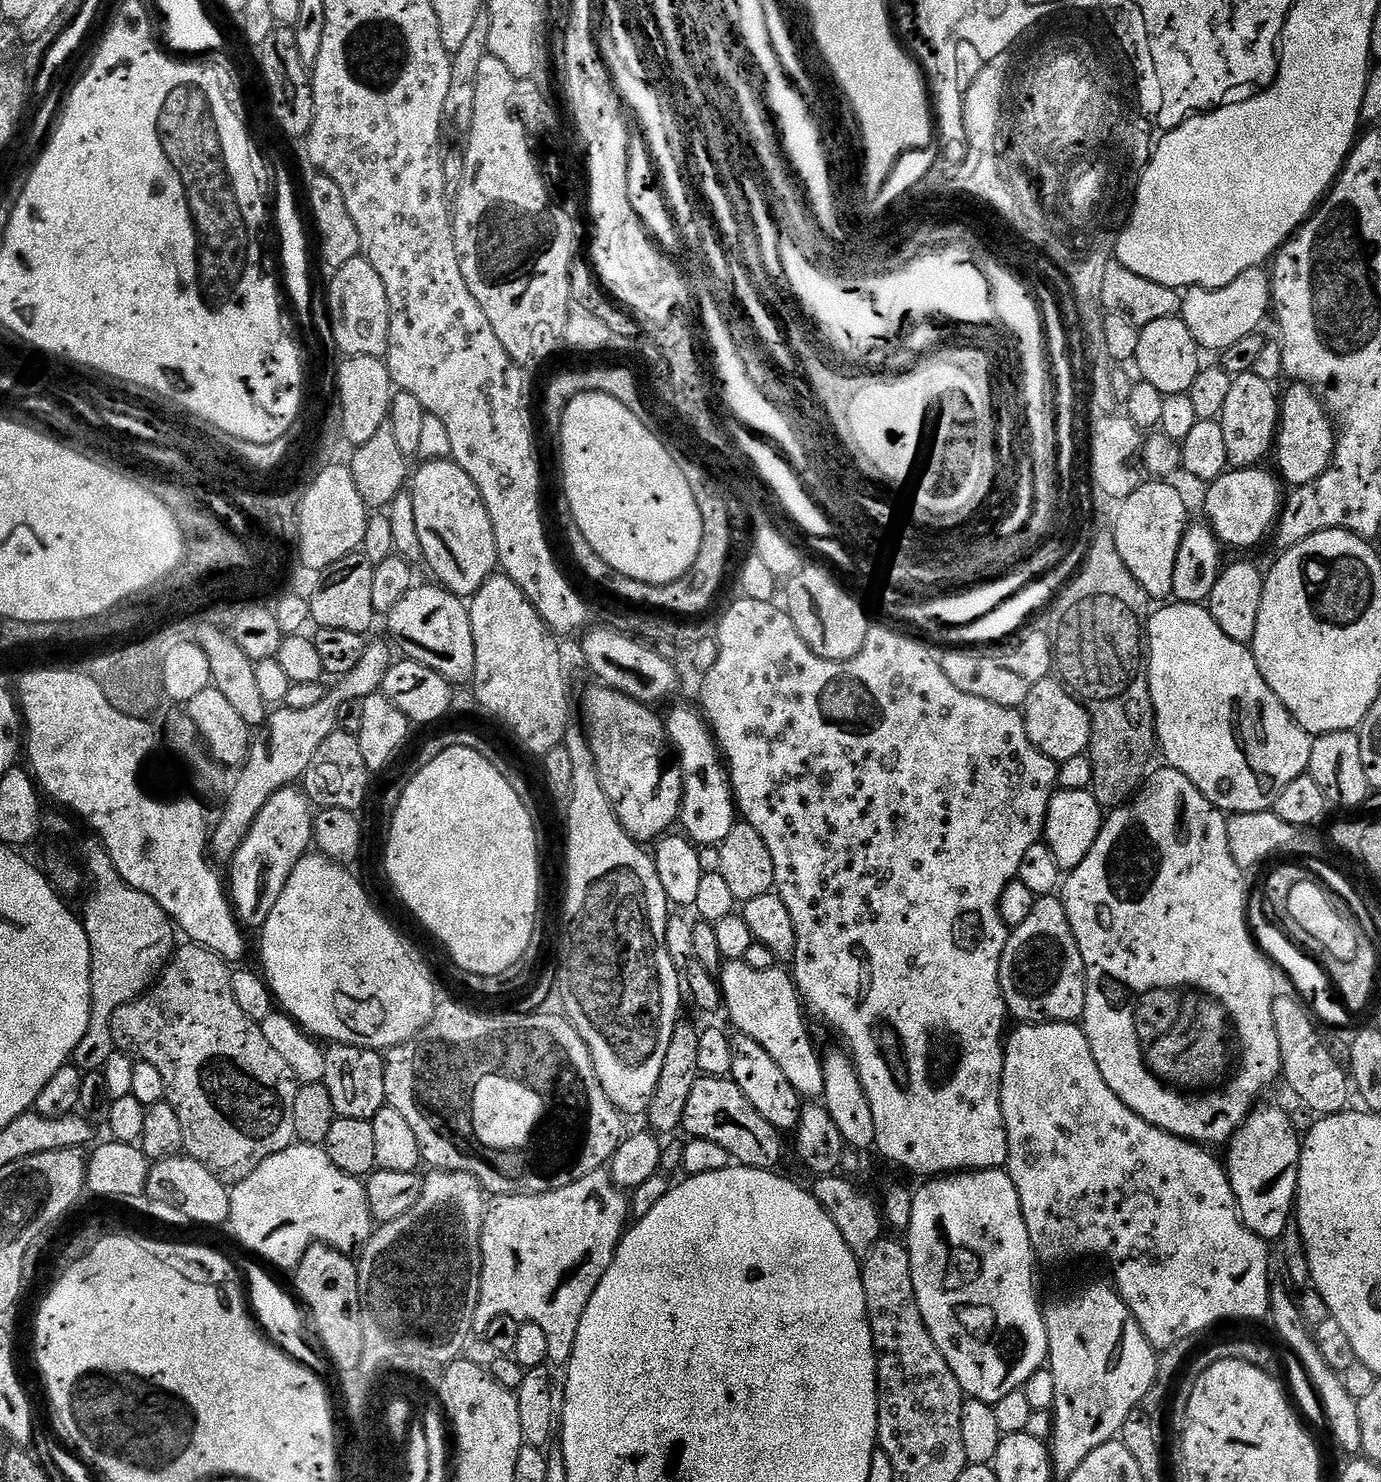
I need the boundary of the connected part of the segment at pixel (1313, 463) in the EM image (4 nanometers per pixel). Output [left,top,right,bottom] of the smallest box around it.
[1274,382,1337,486]

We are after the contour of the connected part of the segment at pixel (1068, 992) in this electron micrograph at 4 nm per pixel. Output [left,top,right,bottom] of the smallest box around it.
[1000,895,1088,1023]

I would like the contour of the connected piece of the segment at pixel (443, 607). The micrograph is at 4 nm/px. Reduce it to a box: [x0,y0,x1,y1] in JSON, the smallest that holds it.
[386,586,474,686]

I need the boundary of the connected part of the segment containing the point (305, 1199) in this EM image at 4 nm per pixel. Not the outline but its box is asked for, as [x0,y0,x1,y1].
[229,1142,374,1270]

